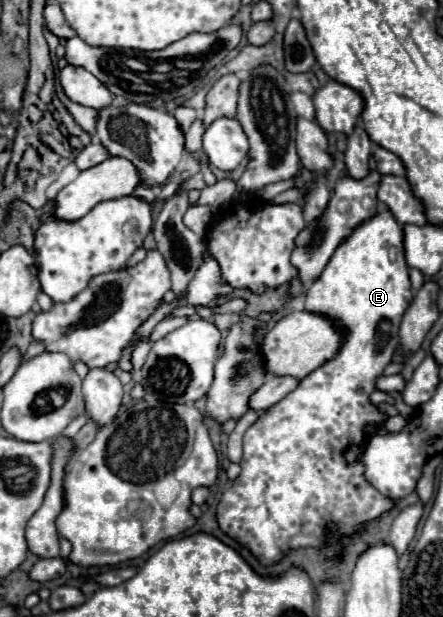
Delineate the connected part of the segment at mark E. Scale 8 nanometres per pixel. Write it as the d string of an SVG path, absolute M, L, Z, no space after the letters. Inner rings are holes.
M383 208L353 228L333 252L319 280L313 282L307 292L305 310L331 316L337 326L347 332L347 340L337 358L305 376L289 396L265 410L265 414L245 432L241 474L219 500L219 528L227 536L249 546L263 564L277 562L289 548L321 546L323 528L329 524L339 526L343 534L353 534L363 522L381 516L395 504L363 478L361 454L367 442L365 424L377 424L379 434L387 432L381 426L387 416L369 402L369 394L375 390L375 378L383 374L383 368L393 358L399 344L399 322L411 300L413 292L403 252L403 226L387 208Z

